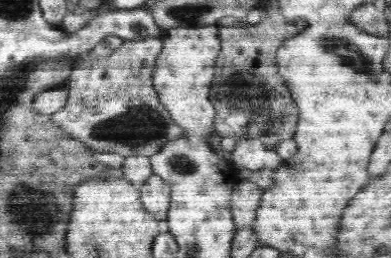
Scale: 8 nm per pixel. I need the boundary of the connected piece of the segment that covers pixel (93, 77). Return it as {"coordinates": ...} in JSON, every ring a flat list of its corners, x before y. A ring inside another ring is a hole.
{"coordinates":[[144,38,124,41,120,48,103,58,92,56,92,50,80,52,73,58,66,82,67,102,53,113,56,123,94,152,116,152,125,158,152,157,168,142,184,138,186,130,174,122,155,89,153,76,160,50,161,38]]}

